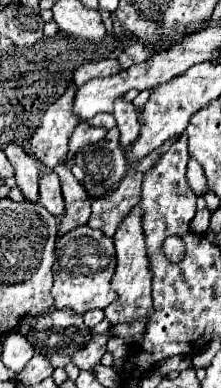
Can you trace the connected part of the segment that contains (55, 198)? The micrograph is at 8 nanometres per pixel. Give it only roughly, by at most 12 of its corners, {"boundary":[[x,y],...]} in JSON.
{"boundary":[[40,178],[40,204],[54,216],[64,212],[60,180]]}

